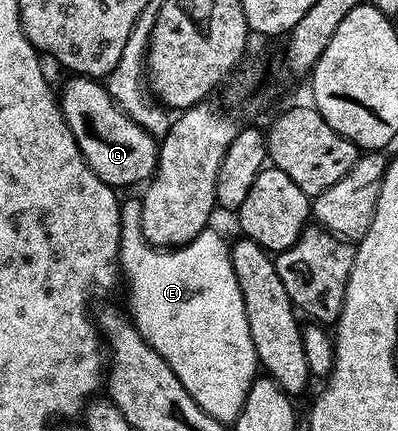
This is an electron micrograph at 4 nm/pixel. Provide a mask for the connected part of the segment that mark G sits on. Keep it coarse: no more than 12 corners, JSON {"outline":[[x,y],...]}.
{"outline":[[76,75],[61,111],[95,175],[148,182],[155,138],[100,80]]}

